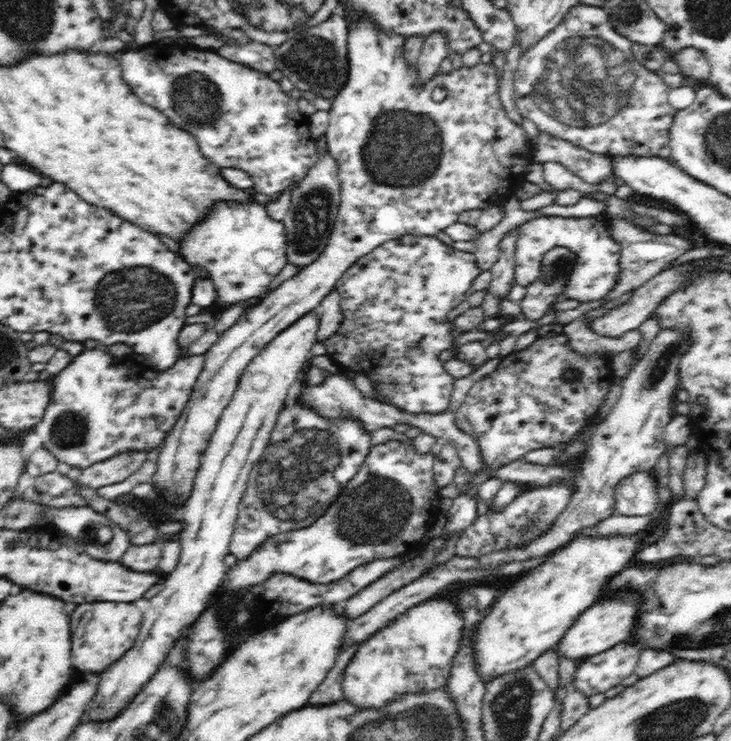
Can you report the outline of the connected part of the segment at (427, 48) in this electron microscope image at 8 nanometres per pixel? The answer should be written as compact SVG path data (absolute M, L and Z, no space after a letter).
M432 32L425 38L416 64L420 86L439 72L442 59L448 57L448 46L444 32Z

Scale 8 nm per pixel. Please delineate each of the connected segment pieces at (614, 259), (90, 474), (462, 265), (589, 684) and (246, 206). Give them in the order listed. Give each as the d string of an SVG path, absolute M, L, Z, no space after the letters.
M550 215L550 216L539 216L534 219L530 219L526 221L525 223L521 224L518 227L518 240L515 248L515 282L518 283L520 286L528 286L529 284L532 284L532 282L536 282L538 278L540 278L540 272L542 272L542 259L543 256L548 252L551 248L554 248L554 246L564 246L564 248L567 248L568 252L572 252L575 255L575 263L573 264L573 267L571 268L571 271L569 272L569 277L567 278L567 283L565 284L563 293L564 296L568 299L572 300L578 300L582 303L587 303L590 301L597 301L600 299L603 299L604 296L606 296L613 288L614 285L617 283L617 278L619 276L619 263L622 261L622 254L620 252L620 244L618 242L614 241L612 237L610 237L610 231L608 231L608 226L610 226L611 219L598 219L597 216L588 216L584 218L574 218L574 217L561 217L558 215Z
M122 452L92 463L89 467L82 469L80 476L74 481L74 489L78 487L100 488L107 484L116 484L134 474L136 470L146 462L149 452Z
M412 233L402 235L383 242L380 246L371 250L368 254L358 258L356 262L348 270L344 271L342 278L338 280L335 290L338 291L340 296L339 305L343 316L342 323L338 331L326 339L323 343L326 346L327 356L334 362L342 371L350 371L354 374L361 374L368 380L374 383L377 395L384 396L386 403L410 414L439 414L448 410L449 402L454 395L454 382L455 379L448 374L442 365L443 362L438 359L438 355L443 350L452 349L453 340L458 334L458 329L452 325L446 318L448 312L456 308L462 300L465 300L466 294L472 288L472 281L478 276L482 270L476 265L473 253L456 250L450 245L442 243L435 236L418 236Z
M630 640L619 642L605 651L577 663L573 685L584 696L604 693L620 684L634 672L640 658L640 646Z
M255 200L250 201L249 203L240 203L238 201L220 201L213 204L214 208L208 211L208 214L204 216L204 220L202 222L198 222L182 240L180 240L180 254L182 254L182 258L184 262L188 262L190 266L203 268L209 274L211 281L214 283L216 294L215 300L217 304L236 304L236 302L240 302L240 300L247 300L249 298L259 298L261 294L263 294L267 289L270 282L274 276L276 276L284 266L287 264L286 258L286 245L287 238L285 235L285 226L283 225L283 221L274 220L269 216L267 210L264 205L257 203Z

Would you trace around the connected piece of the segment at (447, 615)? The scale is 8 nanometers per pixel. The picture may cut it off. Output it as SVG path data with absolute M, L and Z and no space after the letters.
M436 595L424 602L419 602L415 604L412 608L406 610L404 614L398 615L388 626L382 627L378 632L375 632L368 640L365 640L354 657L350 659L348 666L344 670L344 680L342 680L342 698L348 699L348 701L358 705L358 707L370 707L370 706L384 706L386 702L390 702L392 699L397 699L400 695L404 693L427 693L428 691L439 689L440 687L447 686L447 680L450 676L451 662L454 656L458 654L459 642L464 636L464 617L458 605L454 604L452 600L444 598L444 596Z

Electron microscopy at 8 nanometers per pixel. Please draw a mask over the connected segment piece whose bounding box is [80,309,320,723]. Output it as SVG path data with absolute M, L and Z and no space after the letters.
M315 309L303 314L302 318L299 318L293 325L286 327L268 344L265 344L264 348L244 369L236 392L234 392L230 404L226 406L218 421L212 433L212 438L208 442L208 448L201 456L201 463L195 476L192 492L183 506L182 521L184 521L184 529L179 533L181 553L178 563L173 572L162 578L162 586L158 594L148 599L150 605L143 613L140 630L134 644L122 658L113 662L109 667L106 667L104 672L99 674L96 696L91 699L88 709L82 714L80 723L105 721L122 712L136 696L136 693L161 668L168 652L170 652L169 650L184 628L188 628L190 624L197 620L199 614L206 610L210 596L215 594L216 591L220 591L222 581L229 570L224 565L224 558L229 553L229 546L240 508L239 502L245 493L249 474L255 462L259 460L266 446L268 446L268 440L278 416L285 408L285 404L292 396L304 373L306 364L311 358L310 350L317 342L316 332L318 332L319 324L320 314L316 313Z

